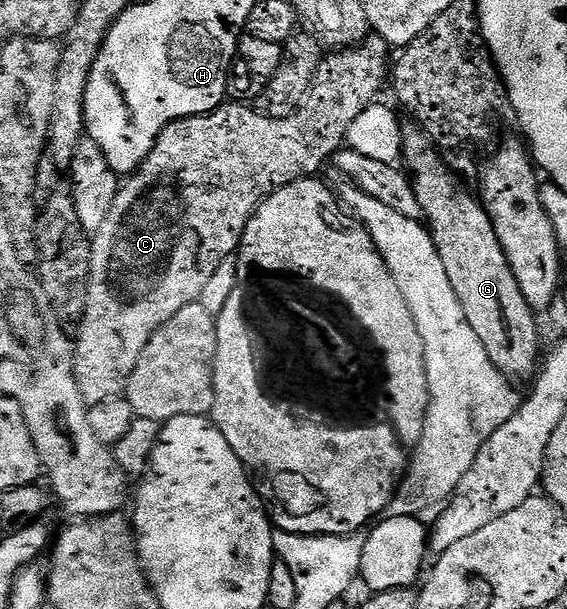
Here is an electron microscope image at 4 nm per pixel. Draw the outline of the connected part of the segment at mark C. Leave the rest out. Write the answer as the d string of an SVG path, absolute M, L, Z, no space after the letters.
M372 33L363 39L354 48L339 48L328 53L322 59L316 78L313 80L312 88L308 92L303 103L295 114L285 119L273 119L265 114L260 114L256 109L247 104L224 104L212 110L210 114L198 114L192 118L182 118L176 122L170 122L159 134L159 138L153 144L149 156L138 166L132 174L122 179L117 196L113 200L113 208L109 208L109 216L105 216L105 224L93 236L91 243L91 275L89 276L89 288L85 300L85 312L83 319L79 321L77 333L74 335L73 345L75 348L75 379L77 388L81 392L83 401L94 404L101 400L118 398L127 389L129 376L133 376L133 368L137 368L137 360L141 360L141 352L145 352L145 344L166 322L173 320L181 308L199 301L201 291L205 284L212 278L213 272L221 264L221 260L232 257L239 249L239 242L243 239L245 228L249 220L255 214L255 209L268 198L274 190L280 190L285 184L293 184L302 178L318 175L323 165L330 163L339 150L344 148L349 127L365 108L376 105L379 93L383 85L389 82L389 58L387 62L389 47L380 34Z

